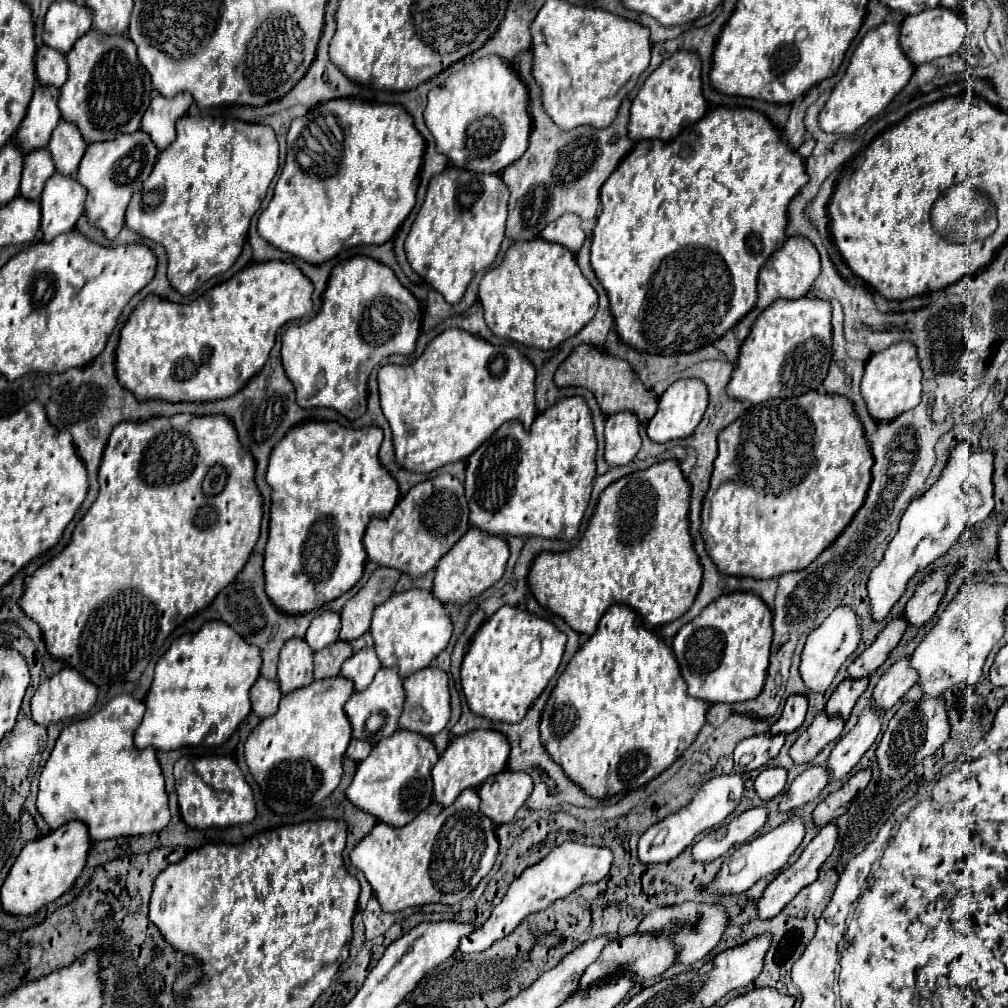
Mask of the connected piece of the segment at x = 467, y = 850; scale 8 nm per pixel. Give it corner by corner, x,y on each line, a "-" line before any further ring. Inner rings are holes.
467,788
451,806
443,808
431,804
413,822
401,828
381,822
375,824
375,828
353,848
351,864
365,874
385,912
431,902
453,906
477,888
493,868
499,846
495,826
491,818
479,810
479,802
477,792

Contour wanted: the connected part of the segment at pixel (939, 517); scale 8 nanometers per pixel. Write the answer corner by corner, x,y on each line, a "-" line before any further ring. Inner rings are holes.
961,440
951,448
949,460
939,480
923,494
911,500
905,510
895,538
883,554
883,560
873,568
867,590
871,598
871,614
881,620
889,614
891,606
903,596
907,582
921,570
933,564
941,554
953,546
965,528
981,524
993,510
993,458
995,450
973,450
967,440

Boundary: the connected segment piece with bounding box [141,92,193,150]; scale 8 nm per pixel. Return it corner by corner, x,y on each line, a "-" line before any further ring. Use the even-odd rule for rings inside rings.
181,92
173,98
165,98
157,94
151,100
149,110
141,120
141,130
145,130
153,138
159,150
165,150
175,138
177,118
185,116
191,104
193,104
193,96
189,92

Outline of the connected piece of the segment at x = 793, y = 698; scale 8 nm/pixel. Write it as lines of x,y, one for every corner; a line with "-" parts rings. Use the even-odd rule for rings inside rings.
791,694
785,702
779,720
771,726
771,734
789,734
797,730
803,724
805,714
807,714
807,696

